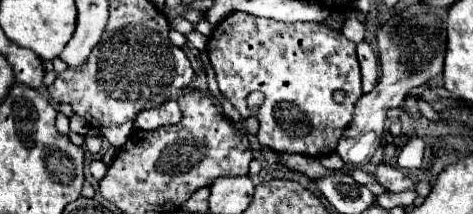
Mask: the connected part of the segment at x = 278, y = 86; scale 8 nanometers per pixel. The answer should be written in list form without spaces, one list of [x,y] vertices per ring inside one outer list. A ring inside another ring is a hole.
[[[248,17],[220,21],[208,39],[206,51],[216,71],[222,95],[240,111],[244,119],[250,117],[250,109],[246,105],[248,93],[264,93],[264,103],[258,113],[260,127],[256,133],[260,145],[268,145],[278,153],[300,153],[306,157],[322,157],[334,153],[342,129],[346,129],[346,125],[350,123],[354,101],[362,95],[356,43],[320,23],[304,23],[304,29],[268,29],[268,19]],[[336,89],[348,91],[348,105],[336,105],[332,101],[332,93]]]

